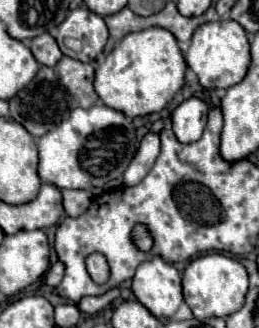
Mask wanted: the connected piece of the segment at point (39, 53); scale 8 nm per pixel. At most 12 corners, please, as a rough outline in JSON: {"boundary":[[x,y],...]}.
{"boundary":[[49,33],[29,39],[35,59],[55,67],[63,57]]}

